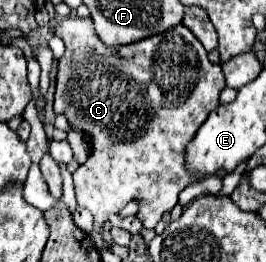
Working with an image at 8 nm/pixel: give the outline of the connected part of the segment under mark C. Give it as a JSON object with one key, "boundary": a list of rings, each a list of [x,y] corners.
{"boundary":[[[65,17],[57,23],[55,35],[65,43],[65,55],[59,57],[57,65],[55,113],[67,115],[69,125],[75,131],[85,133],[91,141],[89,161],[73,173],[73,182],[77,203],[95,217],[95,227],[91,231],[93,241],[103,241],[99,229],[105,225],[109,213],[119,213],[133,199],[142,201],[143,227],[154,229],[162,216],[177,205],[177,195],[187,185],[199,181],[185,171],[185,145],[195,137],[207,115],[219,105],[219,93],[225,87],[221,67],[207,59],[203,45],[185,25],[177,25],[169,31],[141,39],[135,45],[117,49],[107,47],[97,37],[91,17]]]}

